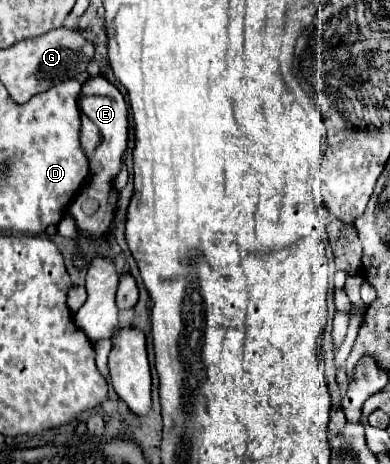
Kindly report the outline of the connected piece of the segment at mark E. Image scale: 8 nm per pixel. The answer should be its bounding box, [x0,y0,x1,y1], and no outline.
[70,75,128,239]

